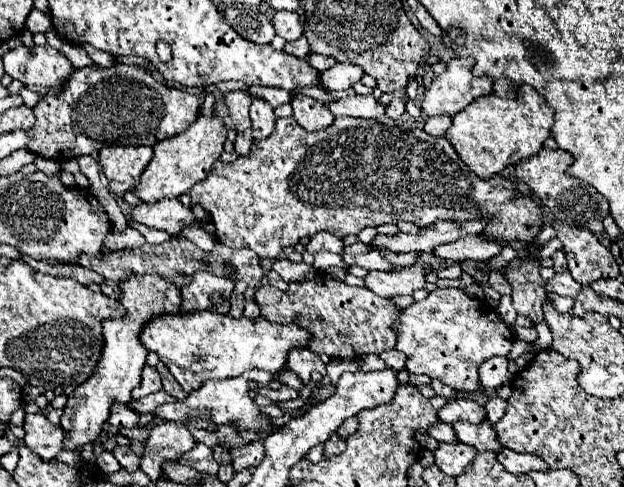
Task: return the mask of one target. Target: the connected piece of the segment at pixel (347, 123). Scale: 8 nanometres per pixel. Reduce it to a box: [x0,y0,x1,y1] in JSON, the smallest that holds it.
[191,117,541,257]

